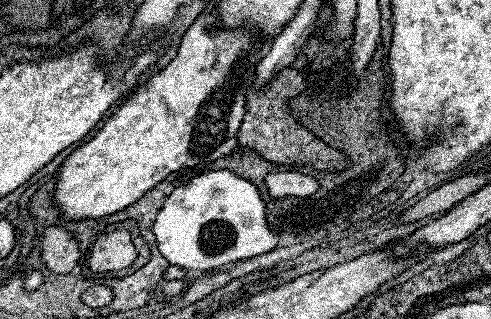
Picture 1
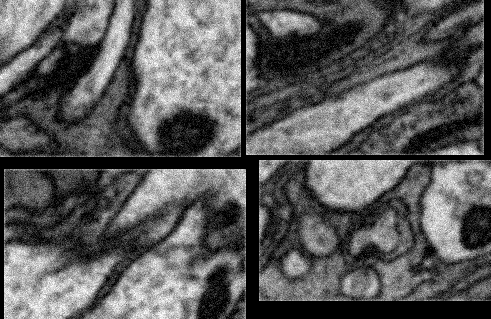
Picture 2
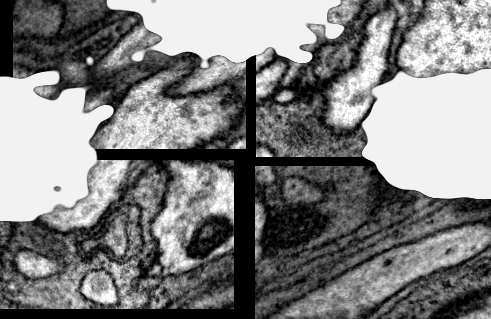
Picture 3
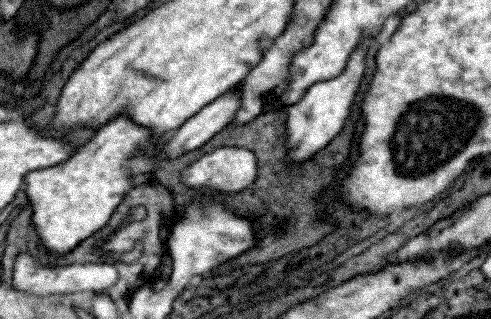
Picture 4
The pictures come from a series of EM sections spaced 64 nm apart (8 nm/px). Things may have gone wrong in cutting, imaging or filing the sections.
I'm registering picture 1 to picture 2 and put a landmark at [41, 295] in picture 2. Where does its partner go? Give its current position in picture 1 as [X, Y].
[41, 125]

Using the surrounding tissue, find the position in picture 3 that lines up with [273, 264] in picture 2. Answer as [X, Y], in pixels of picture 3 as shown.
[10, 266]

